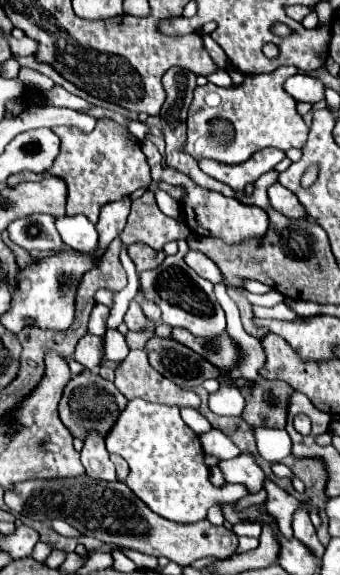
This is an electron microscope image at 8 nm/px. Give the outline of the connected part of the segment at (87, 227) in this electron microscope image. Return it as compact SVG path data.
M85 215L59 217L57 229L61 233L61 239L71 249L77 249L77 251L87 253L87 255L99 251L99 233L97 233L95 225Z

